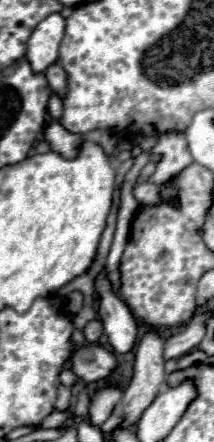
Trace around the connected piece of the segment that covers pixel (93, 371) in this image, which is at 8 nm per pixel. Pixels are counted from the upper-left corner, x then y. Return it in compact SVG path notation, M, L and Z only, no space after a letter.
M85 344L71 356L71 370L85 382L109 378L117 370L117 358L99 344Z

